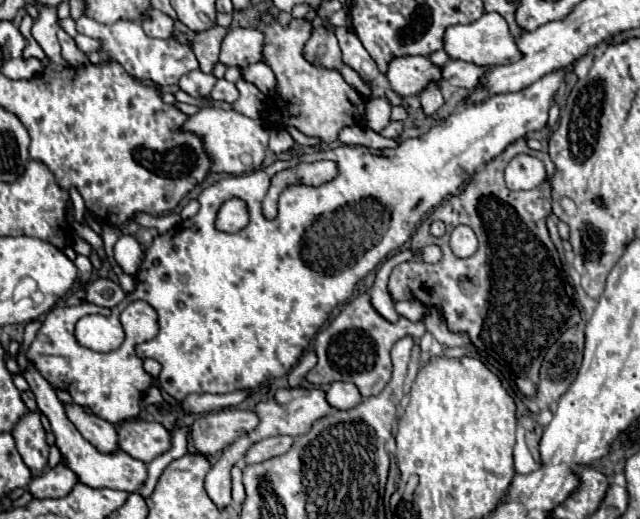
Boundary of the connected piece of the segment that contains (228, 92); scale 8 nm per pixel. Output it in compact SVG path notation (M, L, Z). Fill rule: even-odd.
M218 80L216 84L214 84L214 88L212 88L212 92L210 92L210 96L214 98L214 100L222 100L222 102L234 102L236 98L238 98L238 90L236 90L236 86L232 84L232 82L228 82L228 80Z

